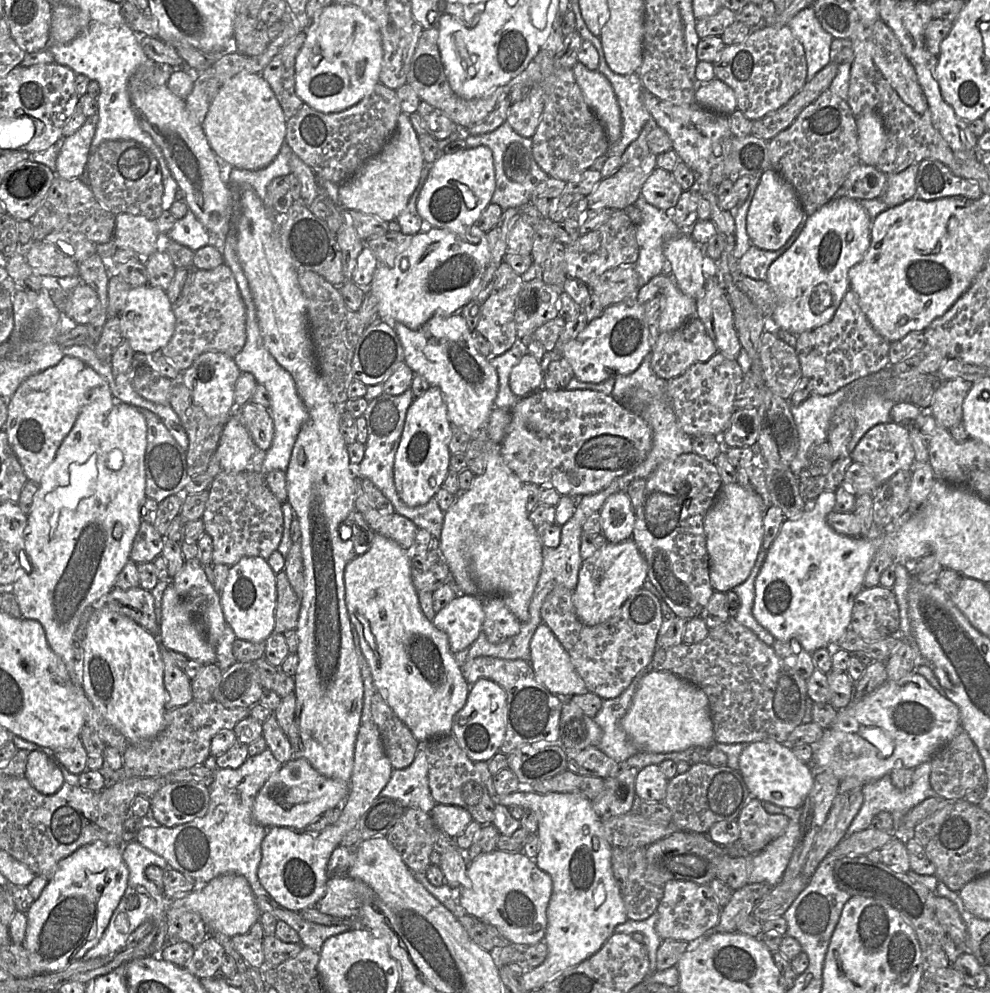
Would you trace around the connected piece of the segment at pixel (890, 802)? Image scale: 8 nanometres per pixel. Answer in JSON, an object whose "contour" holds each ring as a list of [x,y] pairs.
{"contour":[[[930,761],[915,768],[913,771],[913,782],[911,786],[906,789],[899,789],[894,786],[889,775],[879,780],[864,783],[861,789],[863,794],[863,805],[848,827],[846,836],[851,836],[856,832],[869,828],[875,816],[883,811],[891,814],[894,828],[899,828],[901,826],[901,819],[912,808],[916,807],[927,798],[937,796],[930,784],[930,771]]]}

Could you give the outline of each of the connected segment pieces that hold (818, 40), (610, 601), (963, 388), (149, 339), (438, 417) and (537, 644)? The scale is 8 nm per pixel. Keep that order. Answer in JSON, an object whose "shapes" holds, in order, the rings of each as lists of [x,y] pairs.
{"shapes":[[[[811,7],[798,12],[787,24],[802,44],[807,63],[807,81],[810,81],[829,63],[834,37],[826,32]]],[[[630,538],[621,543],[606,542],[592,557],[583,561],[578,583],[573,592],[573,604],[578,618],[588,626],[610,619],[647,580],[647,564],[637,544]]],[[[963,379],[940,381],[936,385],[928,412],[939,425],[950,429],[961,423],[963,401],[971,385]]],[[[149,284],[132,287],[120,313],[121,333],[124,341],[137,353],[152,355],[168,344],[175,331],[174,307],[167,292]]],[[[431,387],[410,405],[394,460],[394,483],[400,499],[409,507],[426,504],[435,497],[450,469],[452,431],[447,405],[438,387]]],[[[541,623],[530,642],[530,664],[535,679],[550,693],[563,699],[588,693],[569,654],[550,628]]]]}

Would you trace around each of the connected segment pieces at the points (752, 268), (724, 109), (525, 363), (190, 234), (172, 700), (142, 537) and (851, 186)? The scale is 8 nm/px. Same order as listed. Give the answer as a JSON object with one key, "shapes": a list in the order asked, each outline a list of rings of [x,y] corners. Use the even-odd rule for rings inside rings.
{"shapes":[[[[804,220],[787,243],[779,250],[768,251],[751,246],[748,251],[737,260],[738,271],[754,280],[767,281],[767,274],[770,265],[795,242],[801,233],[803,226]]],[[[717,78],[707,84],[699,84],[695,92],[695,100],[697,104],[725,116],[737,110],[733,89]]],[[[530,353],[522,357],[509,376],[509,387],[518,398],[542,389],[545,372],[540,362]]],[[[190,210],[183,218],[176,221],[171,230],[162,236],[163,240],[171,239],[192,251],[197,251],[213,242],[212,235]]],[[[158,644],[164,663],[164,686],[168,693],[165,705],[166,711],[170,711],[193,700],[192,680],[180,669],[169,654],[169,649],[164,644]]],[[[141,522],[133,541],[130,560],[135,563],[153,562],[161,555],[164,548],[164,537],[161,536],[152,524]]],[[[858,163],[847,175],[837,196],[856,200],[879,198],[885,191],[887,175],[876,166]]]]}

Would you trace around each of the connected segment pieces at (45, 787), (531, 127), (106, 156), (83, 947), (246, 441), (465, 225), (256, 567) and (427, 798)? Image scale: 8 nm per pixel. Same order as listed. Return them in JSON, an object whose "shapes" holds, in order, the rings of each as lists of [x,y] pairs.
{"shapes":[[[[45,752],[29,753],[25,777],[38,792],[44,795],[56,793],[65,783],[62,769]]],[[[529,86],[527,96],[516,103],[511,104],[506,123],[522,137],[532,138],[544,109],[543,90],[539,86]]],[[[134,140],[103,142],[90,154],[85,180],[96,199],[114,215],[128,213],[156,220],[163,213],[164,193],[161,169],[153,152]]],[[[96,842],[60,861],[55,874],[27,915],[24,947],[36,974],[56,973],[84,959],[107,929],[128,886],[129,870],[122,848]]],[[[234,411],[223,427],[218,447],[214,453],[221,470],[225,472],[248,470],[248,464],[257,449],[248,430]]],[[[488,147],[444,153],[433,162],[417,200],[417,211],[432,227],[449,230],[466,240],[471,226],[491,203],[495,187],[493,154]]],[[[245,557],[230,566],[226,584],[219,594],[226,622],[236,638],[265,643],[274,632],[277,604],[276,573],[262,557]]],[[[418,749],[408,767],[393,769],[380,795],[400,801],[405,808],[431,812],[436,802],[429,788],[428,762],[423,750]]]]}

